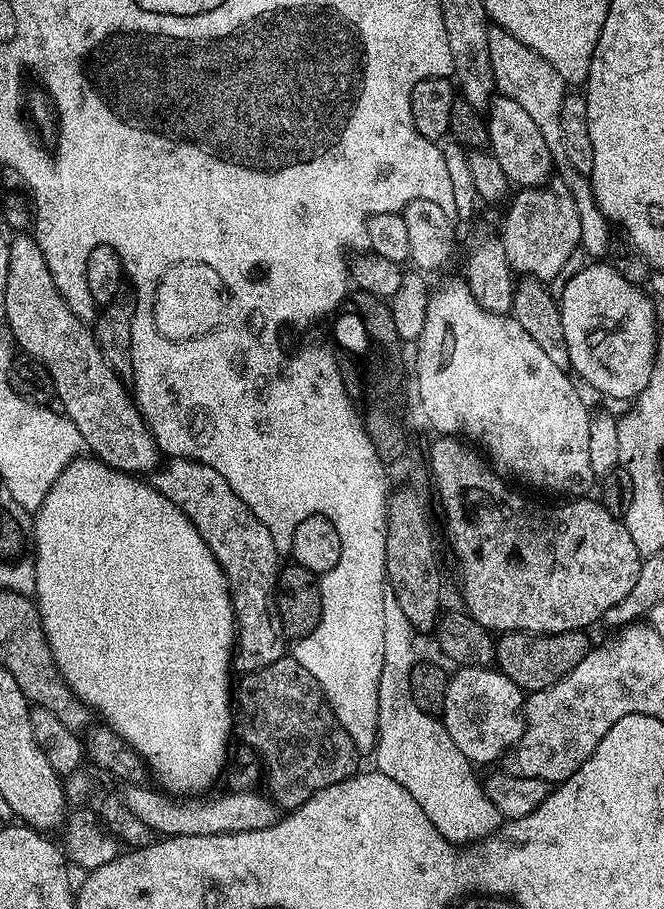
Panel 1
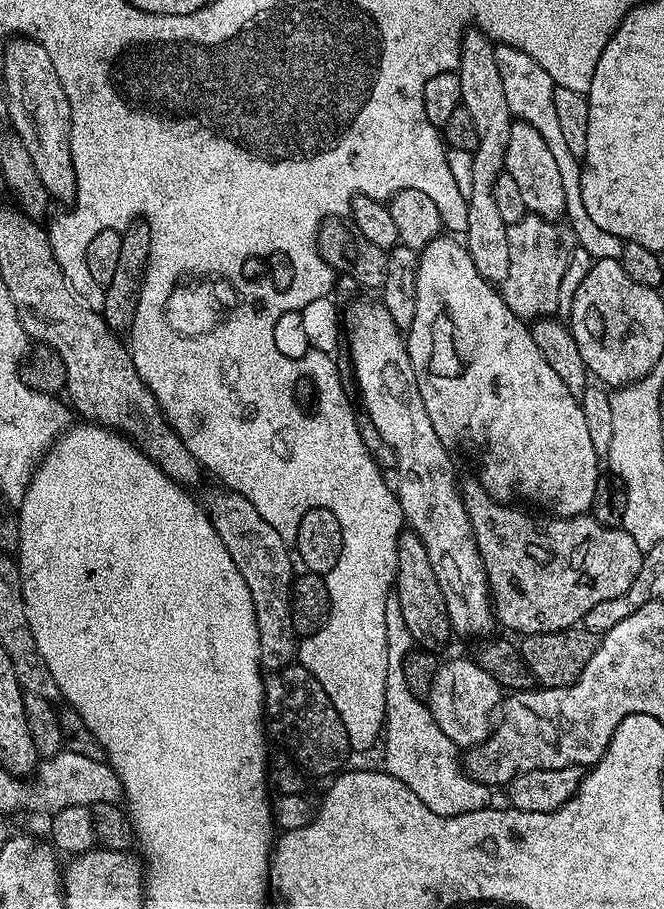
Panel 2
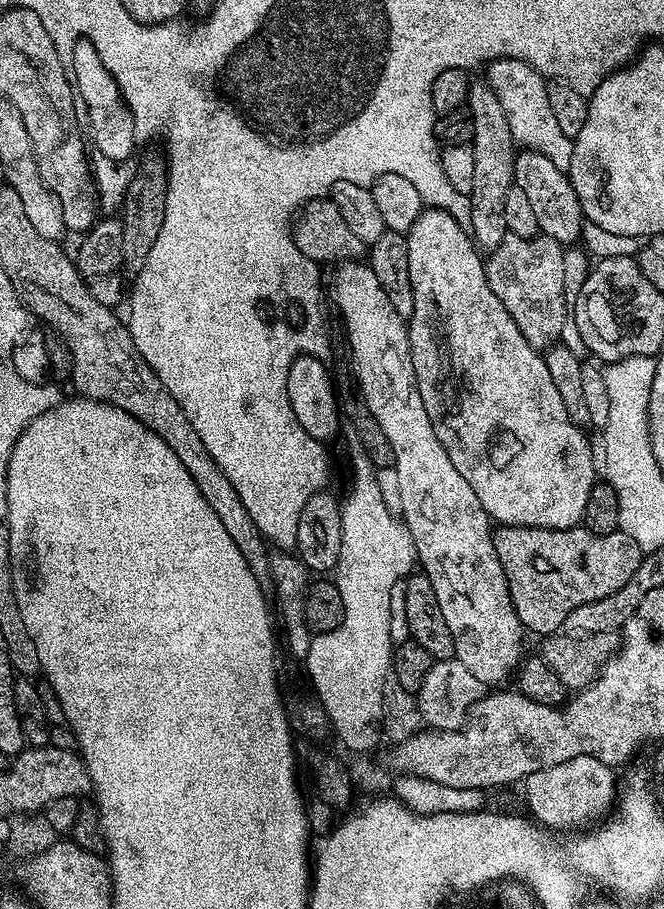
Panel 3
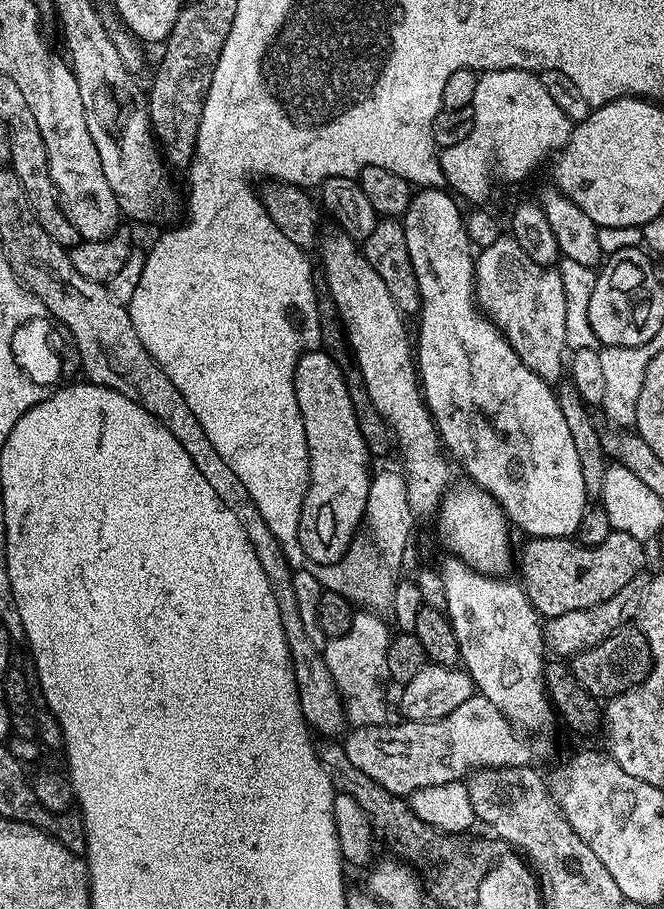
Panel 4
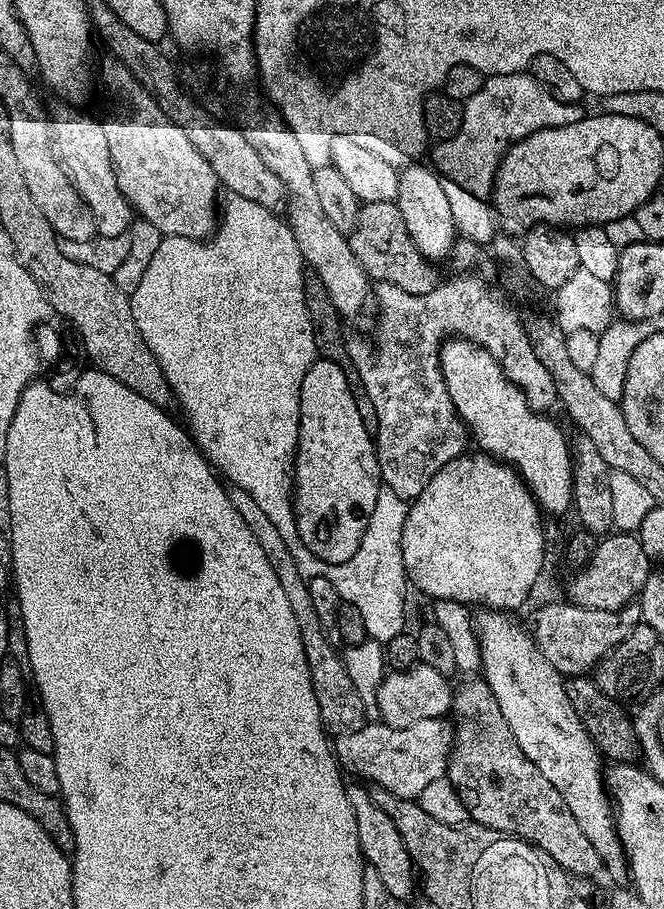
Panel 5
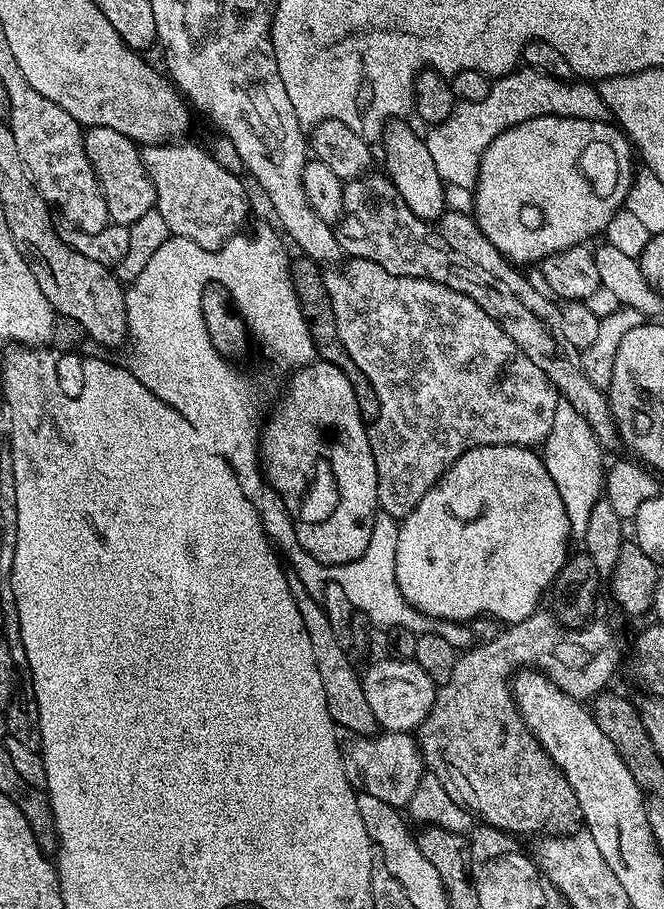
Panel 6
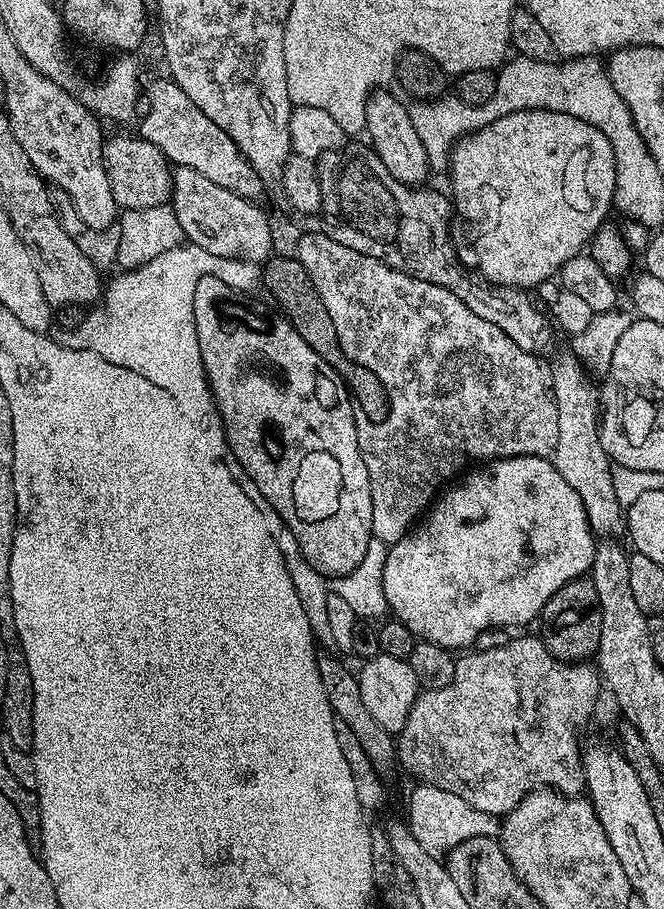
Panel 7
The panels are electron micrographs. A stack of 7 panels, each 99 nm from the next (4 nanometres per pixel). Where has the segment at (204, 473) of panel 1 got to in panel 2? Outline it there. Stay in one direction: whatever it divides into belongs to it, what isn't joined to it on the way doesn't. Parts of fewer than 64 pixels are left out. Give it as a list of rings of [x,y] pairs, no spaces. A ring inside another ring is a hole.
[[[231,490],[219,491],[203,497],[204,510],[211,515],[214,530],[218,530],[218,538],[222,538],[222,546],[230,550],[230,558],[234,558],[238,574],[242,574],[242,578],[246,578],[246,586],[250,586],[250,598],[254,600],[258,622],[261,669],[277,672],[293,663],[298,656],[298,637],[292,625],[294,556],[282,534],[278,534],[278,530],[274,530],[274,526],[270,526],[270,522],[266,522],[266,518],[262,518],[262,514],[242,498],[242,494]]]

